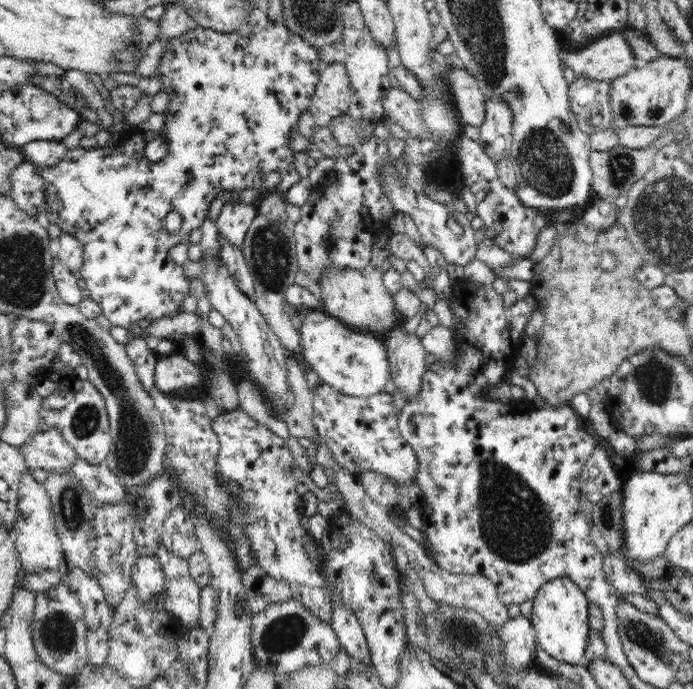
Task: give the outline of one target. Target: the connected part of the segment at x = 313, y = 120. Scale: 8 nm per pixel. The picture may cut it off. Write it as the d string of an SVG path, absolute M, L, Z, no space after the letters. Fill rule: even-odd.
M336 61L325 65L319 74L317 89L311 96L311 103L308 110L307 125L309 128L328 127L329 122L337 116L348 113L351 101L351 88L345 63Z

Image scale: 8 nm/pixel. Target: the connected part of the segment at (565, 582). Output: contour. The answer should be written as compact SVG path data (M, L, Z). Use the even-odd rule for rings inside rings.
M553 578L540 586L526 606L535 632L535 642L556 660L571 665L585 663L584 653L596 614L584 590L568 578Z

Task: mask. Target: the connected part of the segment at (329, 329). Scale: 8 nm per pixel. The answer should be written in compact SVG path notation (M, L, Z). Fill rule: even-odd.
M321 309L299 310L302 318L297 333L301 348L299 358L333 390L346 396L370 397L388 392L391 387L390 361L382 337L350 329Z

